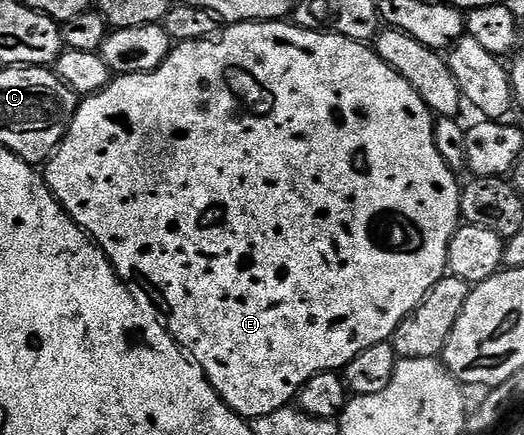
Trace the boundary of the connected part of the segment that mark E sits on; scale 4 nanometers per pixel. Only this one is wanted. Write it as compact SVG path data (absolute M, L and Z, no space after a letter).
M282 19L234 23L223 28L217 39L177 42L164 59L164 63L160 67L156 67L156 71L115 76L111 80L110 86L104 91L85 98L79 104L76 115L66 132L66 137L60 142L54 156L50 158L44 169L47 185L68 216L94 238L94 242L105 251L107 259L110 260L110 264L114 266L123 281L133 283L135 286L138 284L144 292L150 293L151 299L156 304L166 308L164 324L170 330L175 341L190 354L190 360L202 368L214 390L222 397L222 402L247 419L263 417L277 409L287 408L308 383L308 379L321 373L345 370L346 365L352 363L352 359L356 359L356 355L360 355L360 351L368 351L368 347L381 341L390 341L396 327L400 327L400 323L418 308L418 304L426 298L428 291L432 291L434 284L441 277L447 276L448 247L454 233L458 230L462 216L462 189L459 178L450 170L448 163L444 163L440 151L436 149L436 139L434 138L436 117L426 106L424 99L420 99L417 91L399 73L392 71L392 67L388 67L388 63L384 63L369 44L353 41L335 33L317 33L315 29L300 29L293 23L285 25L286 23Z

